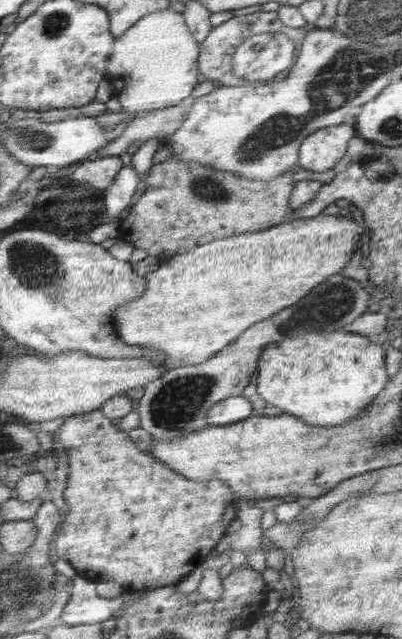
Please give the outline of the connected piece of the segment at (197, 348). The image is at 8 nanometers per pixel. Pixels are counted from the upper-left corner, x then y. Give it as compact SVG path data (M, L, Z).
M342 212L334 215L321 214L308 219L295 219L289 220L278 224L276 227L268 229L262 229L259 232L245 233L224 239L217 239L207 244L198 246L190 250L189 252L173 255L171 258L161 258L159 268L153 271L145 278L145 291L143 295L137 299L129 300L119 306L113 311L113 326L115 326L115 332L119 336L121 342L129 344L129 346L137 345L142 348L151 348L151 350L157 350L157 352L163 352L165 354L165 364L168 370L180 368L181 366L201 364L213 355L225 348L230 342L240 337L251 325L259 320L265 320L269 316L273 316L275 312L299 302L313 286L325 283L325 279L329 276L337 273L341 273L344 270L346 263L353 257L353 252L360 248L360 241L363 231L367 230L364 226L361 218L358 214L353 216L352 213Z

